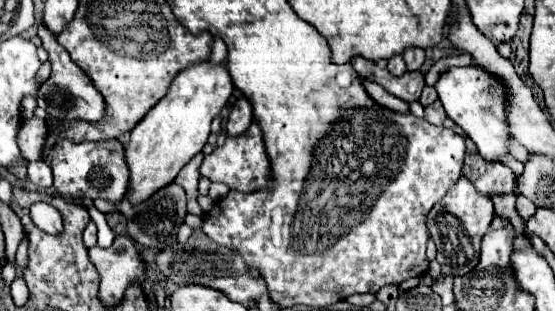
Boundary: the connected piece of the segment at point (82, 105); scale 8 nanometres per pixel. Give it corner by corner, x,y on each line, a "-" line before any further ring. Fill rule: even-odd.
43,23
37,25
37,35
41,37
45,51
49,53
49,61
53,67
51,77
37,91
37,105
57,119
69,119
69,121
71,119
83,119
89,123
99,123
99,119
105,113
105,101
103,101
101,93
93,87
91,79
71,61
69,53
57,43
55,35

